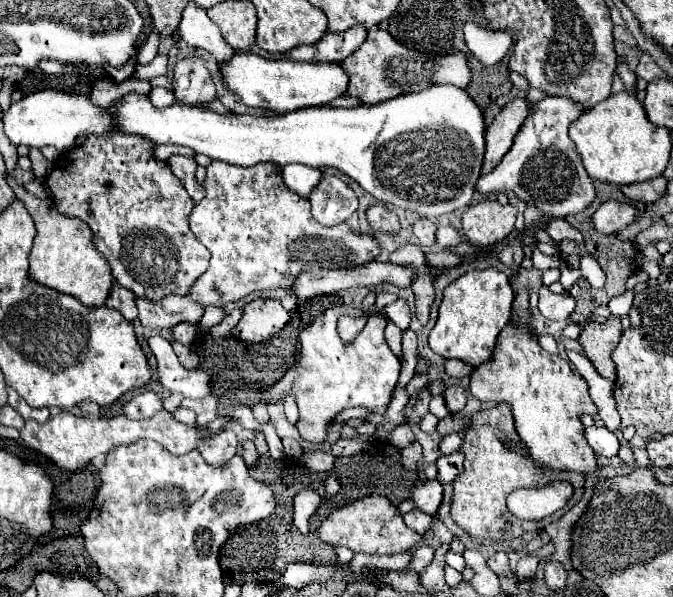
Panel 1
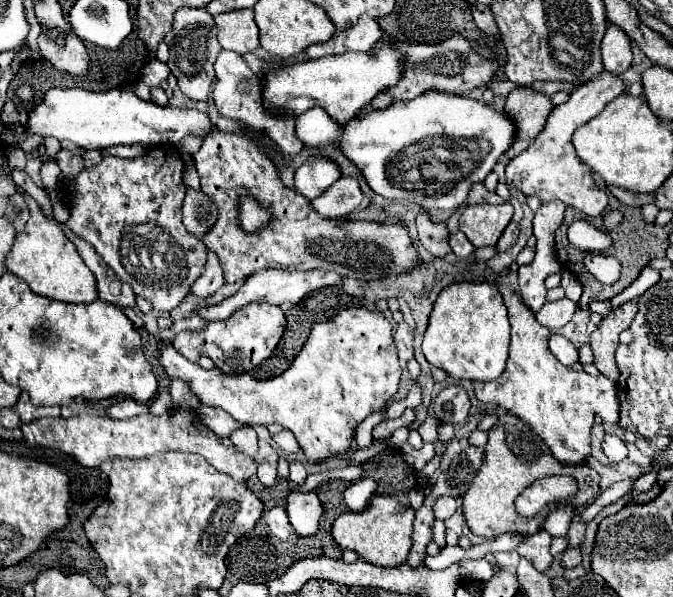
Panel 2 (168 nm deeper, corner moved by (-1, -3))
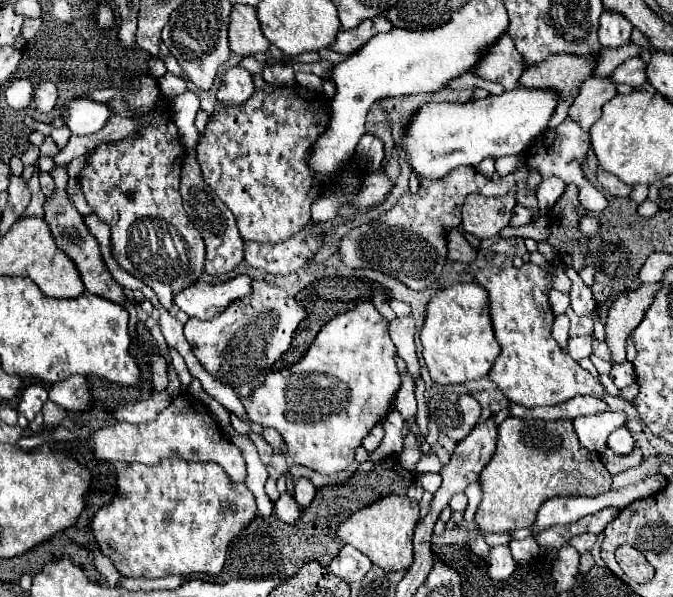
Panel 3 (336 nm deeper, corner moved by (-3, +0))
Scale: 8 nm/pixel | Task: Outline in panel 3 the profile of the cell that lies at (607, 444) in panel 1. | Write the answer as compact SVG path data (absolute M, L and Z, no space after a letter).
M627 427L615 429L615 431L609 435L609 439L607 439L607 447L609 447L613 453L617 453L617 455L629 455L629 453L633 451L633 447L635 447L629 429L627 429Z

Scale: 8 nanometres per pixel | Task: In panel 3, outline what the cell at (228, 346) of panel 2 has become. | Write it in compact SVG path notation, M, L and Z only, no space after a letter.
M253 279L253 293L237 299L221 315L211 321L189 319L185 323L185 339L201 365L219 381L231 385L239 395L259 387L271 367L291 345L293 331L305 317L305 309L283 289Z

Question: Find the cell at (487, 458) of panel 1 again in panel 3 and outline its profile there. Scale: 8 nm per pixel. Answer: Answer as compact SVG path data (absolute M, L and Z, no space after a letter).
M507 417L499 427L495 455L479 475L479 483L483 499L475 523L485 533L505 533L531 527L541 503L555 495L597 497L607 493L611 475L601 457L591 455L579 443L571 421Z

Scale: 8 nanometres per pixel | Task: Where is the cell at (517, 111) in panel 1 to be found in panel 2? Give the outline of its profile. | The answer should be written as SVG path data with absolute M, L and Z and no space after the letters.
M515 88L507 96L505 110L511 112L509 116L513 116L513 122L517 122L519 128L517 140L513 148L507 152L509 158L515 158L523 150L527 150L529 144L533 144L533 140L541 134L549 114L553 112L553 104L551 96L543 92L537 92L533 88Z

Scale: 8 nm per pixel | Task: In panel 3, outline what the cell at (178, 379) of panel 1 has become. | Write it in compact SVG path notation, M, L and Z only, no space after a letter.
M361 303L325 323L299 363L291 365L289 369L269 373L261 387L253 389L247 397L237 397L243 401L245 413L251 421L261 423L263 427L273 427L285 437L287 451L295 463L323 475L333 475L353 463L355 449L361 445L363 437L387 415L399 385L401 379L395 363L395 345L389 337L389 321L375 309L373 303Z

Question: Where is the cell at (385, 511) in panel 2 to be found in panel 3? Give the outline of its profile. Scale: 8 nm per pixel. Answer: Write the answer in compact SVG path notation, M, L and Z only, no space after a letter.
M389 495L367 505L367 509L359 509L357 513L353 513L343 525L339 525L337 537L343 543L349 543L361 553L365 553L371 559L371 563L387 571L399 571L407 569L413 563L411 539L417 521L419 521L419 503L411 501L409 497Z

